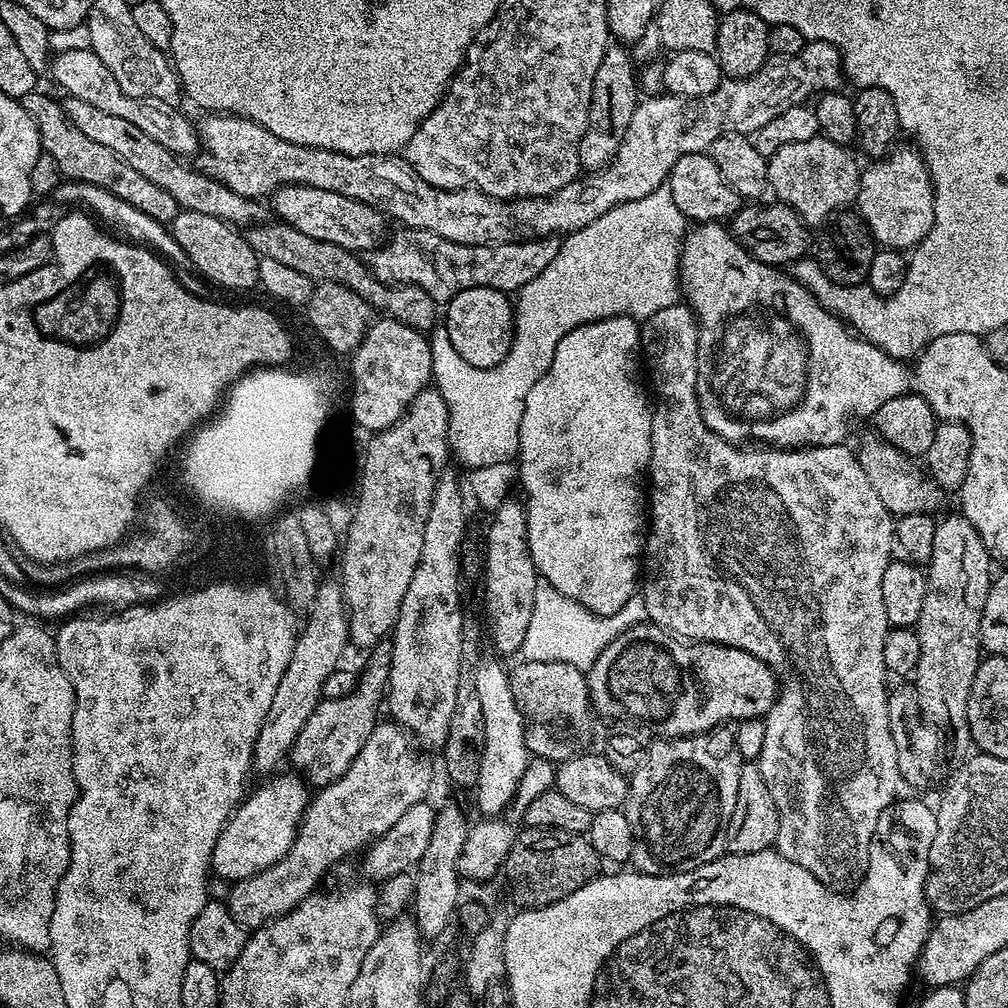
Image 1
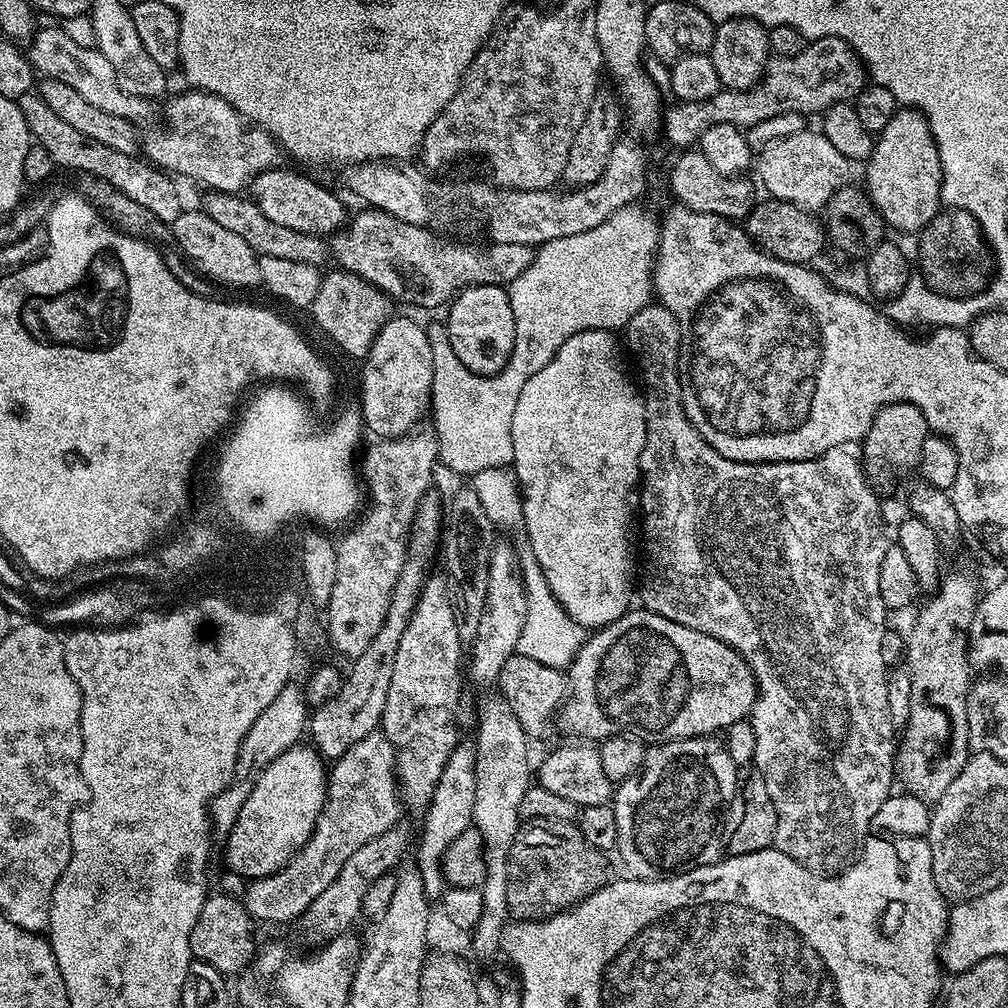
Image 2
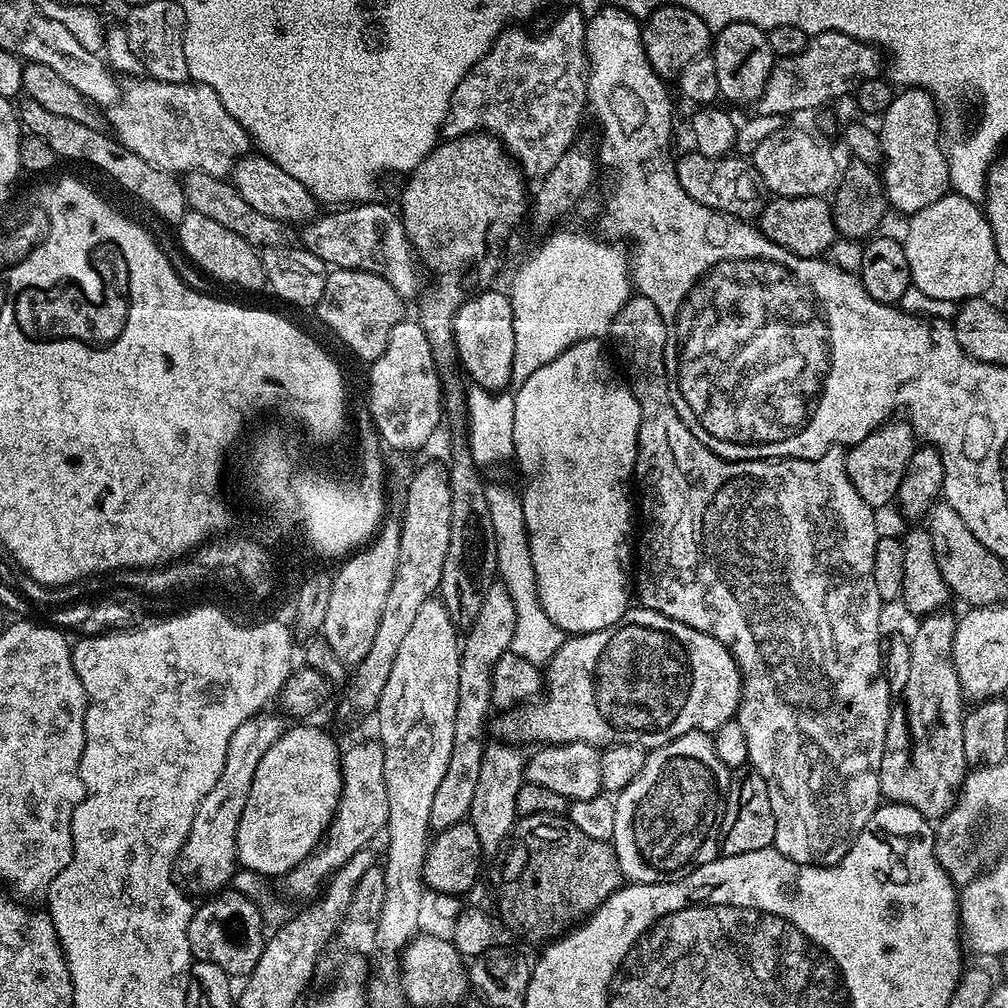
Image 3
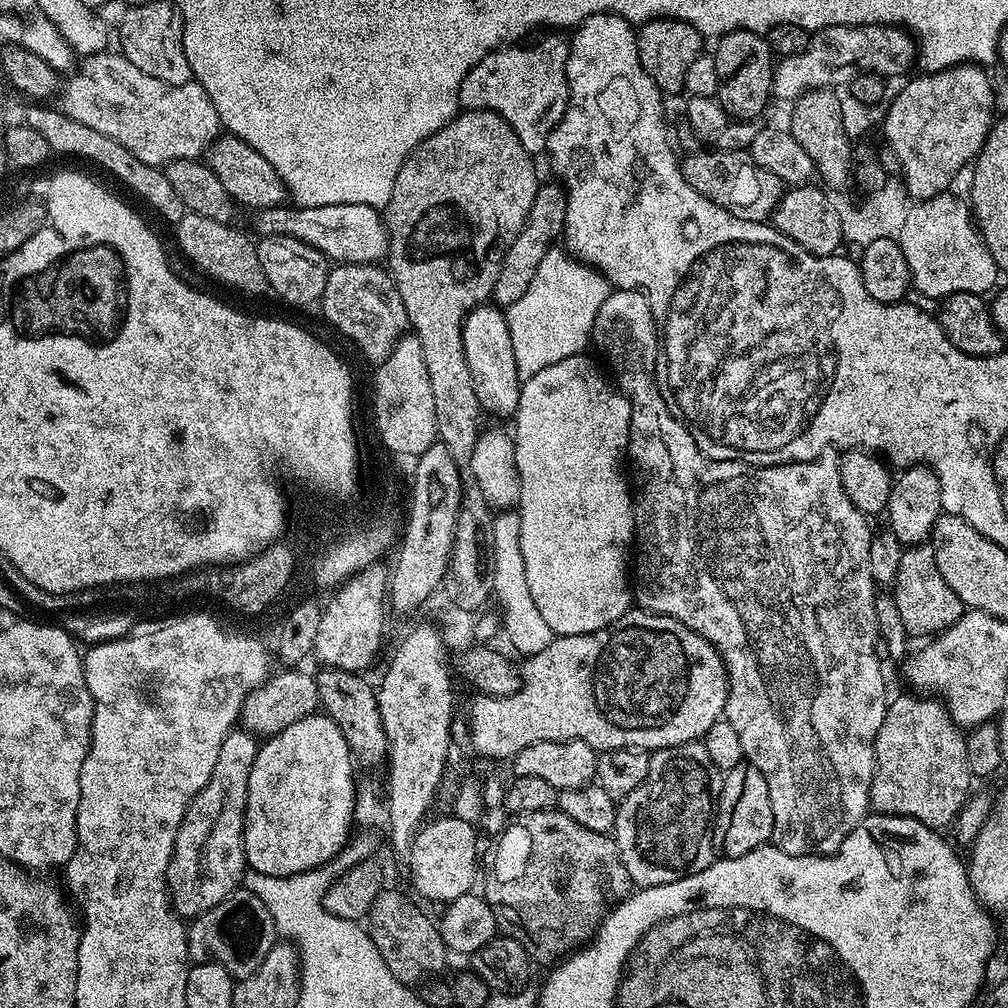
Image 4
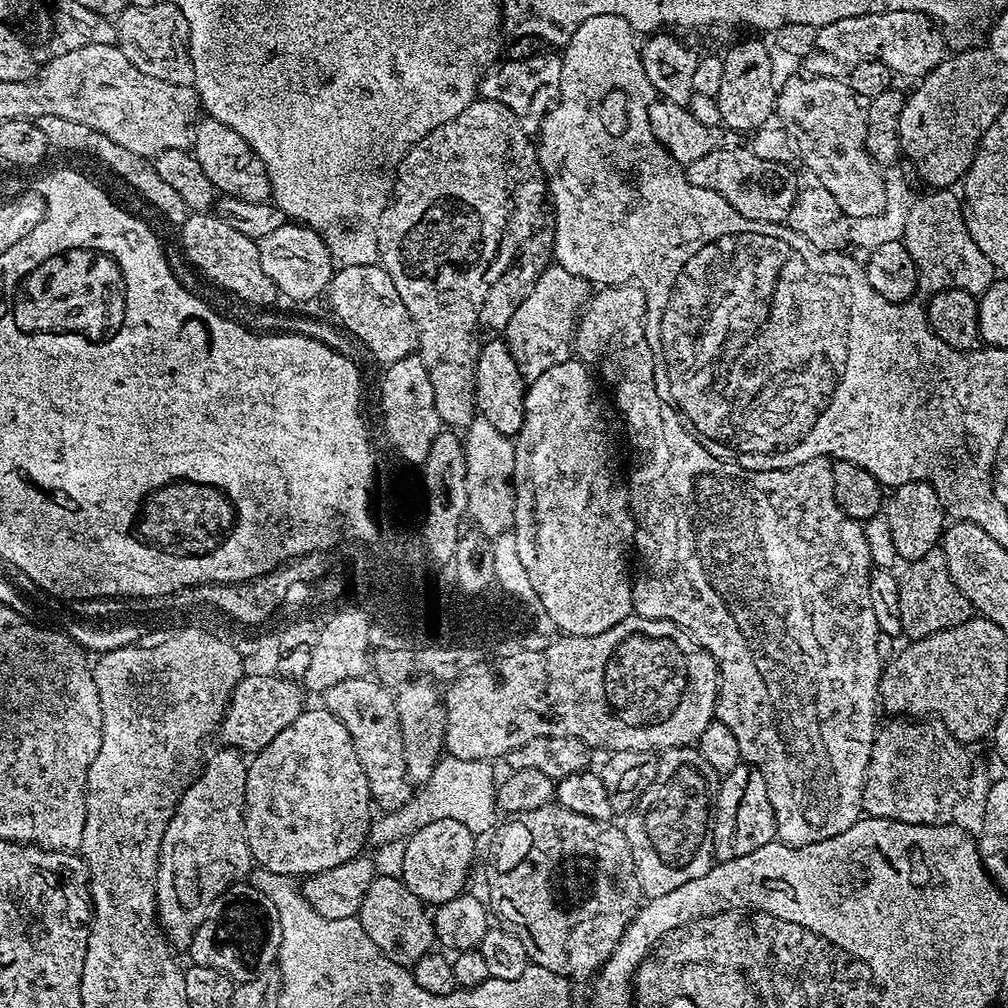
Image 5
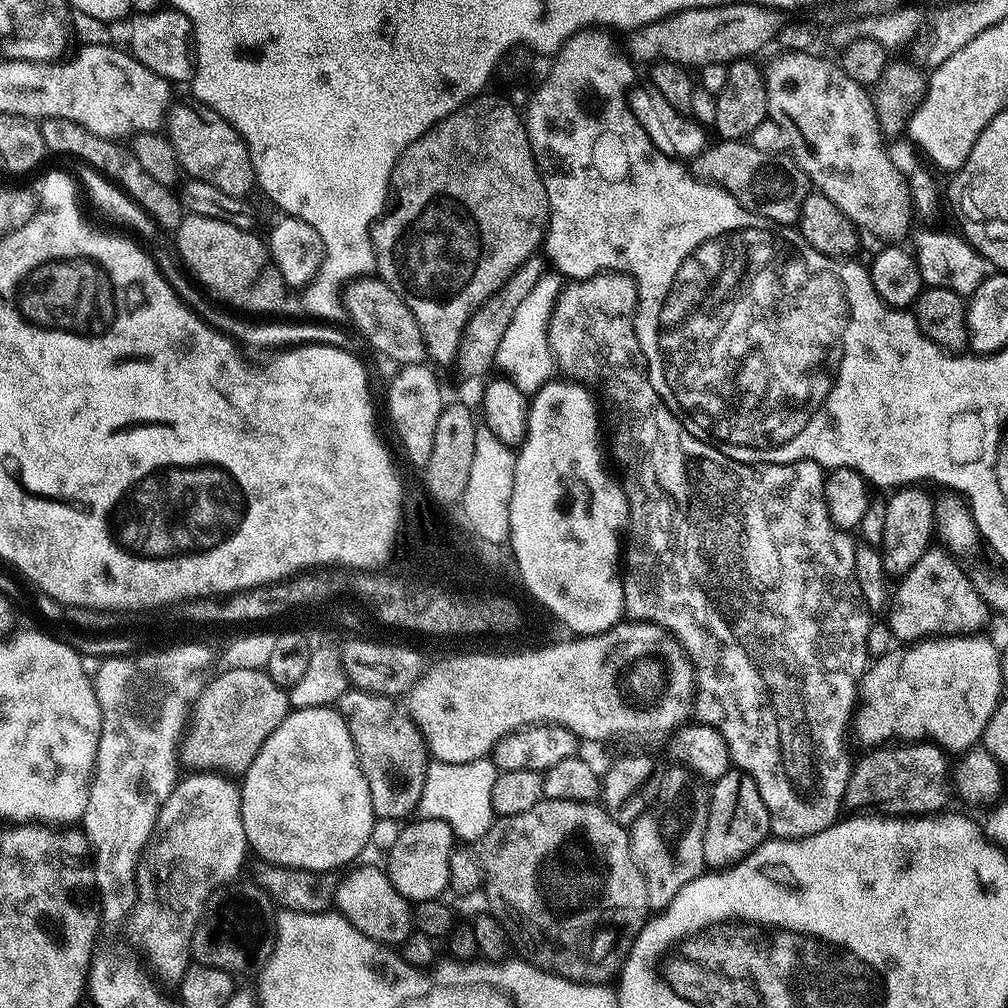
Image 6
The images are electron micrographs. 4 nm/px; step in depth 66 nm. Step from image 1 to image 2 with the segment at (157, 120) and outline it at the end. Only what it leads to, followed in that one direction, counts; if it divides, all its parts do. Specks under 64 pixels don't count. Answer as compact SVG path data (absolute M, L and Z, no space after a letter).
M41 27L35 34L34 42L27 45L26 55L37 73L44 72L40 74L49 80L66 82L66 86L78 90L78 94L82 94L82 98L87 98L93 106L106 110L106 114L125 116L136 124L152 120L155 116L157 119L158 110L152 106L154 104L151 99L129 96L125 93L119 86L118 78L115 77L114 68L110 66L109 59L96 46L92 48L78 46L63 27Z

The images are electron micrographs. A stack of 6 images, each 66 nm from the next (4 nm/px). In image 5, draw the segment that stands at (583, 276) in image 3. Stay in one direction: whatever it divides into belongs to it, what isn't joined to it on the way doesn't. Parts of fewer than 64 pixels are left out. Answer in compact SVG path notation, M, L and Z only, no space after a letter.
M553 263L534 282L534 290L530 290L530 298L514 310L514 318L510 318L506 329L506 343L512 351L514 362L518 362L518 370L525 381L531 382L546 374L550 366L558 366L570 358L570 349L574 344L576 321L581 308L588 303L590 285L587 280L566 271L561 264Z

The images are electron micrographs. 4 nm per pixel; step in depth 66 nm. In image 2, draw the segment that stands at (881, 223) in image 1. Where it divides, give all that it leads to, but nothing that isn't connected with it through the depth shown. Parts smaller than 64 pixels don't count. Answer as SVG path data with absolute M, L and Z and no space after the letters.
M901 107L875 137L864 172L866 191L889 229L919 233L941 211L942 162L928 129L928 120L915 108Z

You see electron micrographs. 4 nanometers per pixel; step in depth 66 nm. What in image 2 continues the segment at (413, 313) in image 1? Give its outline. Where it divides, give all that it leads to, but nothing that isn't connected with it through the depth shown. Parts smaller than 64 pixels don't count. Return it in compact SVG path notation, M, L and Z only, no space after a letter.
M209 191L206 195L208 196L202 204L202 210L214 218L214 222L220 223L226 230L233 231L238 238L242 238L258 256L287 258L291 261L306 262L319 268L324 266L323 263L326 260L329 261L330 248L323 237L303 234L302 231L293 230L290 226L279 225L278 222L271 221L258 208L255 201L243 195L214 191Z

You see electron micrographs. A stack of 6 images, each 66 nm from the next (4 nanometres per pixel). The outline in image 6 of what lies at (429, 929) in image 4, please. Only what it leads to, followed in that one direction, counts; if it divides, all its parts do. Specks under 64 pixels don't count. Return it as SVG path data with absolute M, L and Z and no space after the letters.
M383 867L355 868L339 883L334 903L339 915L374 942L385 946L403 946L414 933L413 905L402 894L398 894L394 882L390 882Z

